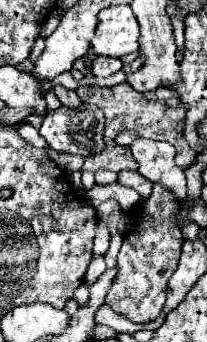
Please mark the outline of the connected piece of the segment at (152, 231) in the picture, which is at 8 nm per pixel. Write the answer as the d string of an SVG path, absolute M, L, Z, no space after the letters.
M153 184L153 192L147 200L139 202L137 208L137 226L132 232L127 234L122 243L119 256L117 256L117 270L119 274L115 276L115 282L111 284L111 292L107 294L107 302L111 304L111 308L125 316L127 320L135 322L135 324L147 324L151 320L155 320L159 316L159 312L163 310L165 304L165 292L167 292L167 280L171 278L171 274L177 270L177 262L179 262L179 254L181 254L181 230L177 224L177 212L179 212L181 202L175 198L175 194L171 190L167 190L161 184Z

